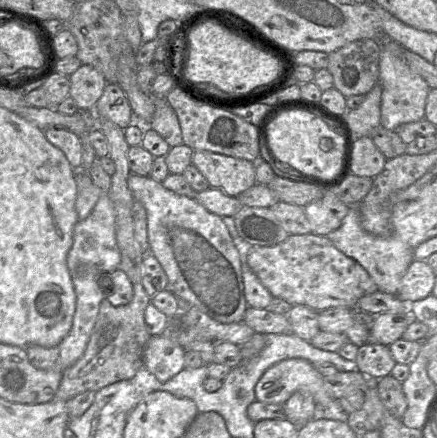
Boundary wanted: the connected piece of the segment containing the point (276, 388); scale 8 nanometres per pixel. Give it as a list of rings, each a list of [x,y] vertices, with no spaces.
[[[292,358],[282,360],[268,368],[255,387],[257,401],[283,405],[298,390],[308,390],[314,398],[320,416],[331,416],[337,413],[337,400],[325,389],[324,376],[307,360]]]

